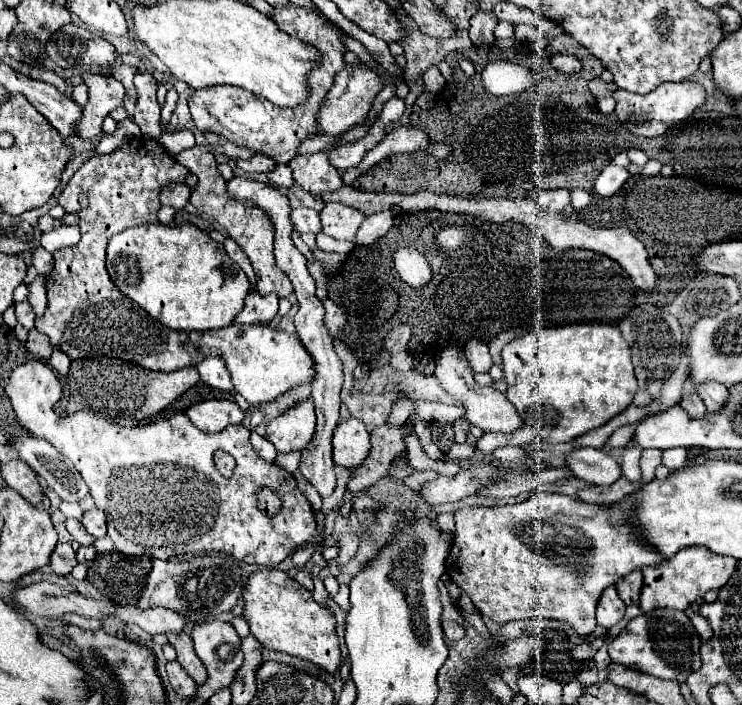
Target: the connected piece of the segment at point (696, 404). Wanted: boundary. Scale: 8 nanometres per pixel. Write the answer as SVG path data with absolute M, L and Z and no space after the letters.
M690 394L690 396L682 398L682 400L680 400L680 406L682 406L692 418L702 418L702 416L706 416L706 406L702 404L702 400L700 400L698 394Z

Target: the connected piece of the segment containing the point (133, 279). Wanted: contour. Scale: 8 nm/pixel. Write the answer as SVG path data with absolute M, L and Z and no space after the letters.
M146 224L146 226L126 228L110 238L106 252L108 252L106 268L116 288L124 296L134 300L152 318L156 318L158 322L162 322L172 330L206 332L206 330L224 328L234 322L234 318L244 306L246 294L250 292L250 282L246 274L232 262L224 246L214 242L206 232L198 230L192 224L184 224L184 226Z

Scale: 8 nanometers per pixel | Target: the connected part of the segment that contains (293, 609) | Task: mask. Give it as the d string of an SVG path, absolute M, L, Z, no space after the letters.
M260 570L256 574L252 574L246 580L246 588L244 588L244 600L246 600L246 608L244 608L244 618L250 624L250 632L252 636L270 650L278 650L284 652L288 656L296 656L300 660L308 660L312 664L316 664L318 668L326 670L326 672L336 672L336 668L342 662L342 652L340 652L340 642L338 642L338 632L336 632L336 620L332 616L332 612L324 606L320 606L314 598L312 592L306 590L304 586L300 586L296 580L292 580L286 572L282 570Z

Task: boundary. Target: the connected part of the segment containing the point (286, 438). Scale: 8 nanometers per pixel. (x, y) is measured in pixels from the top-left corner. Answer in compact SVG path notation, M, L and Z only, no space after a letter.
M304 400L286 414L274 418L266 426L266 438L276 446L278 454L300 452L308 446L316 430L312 400Z

